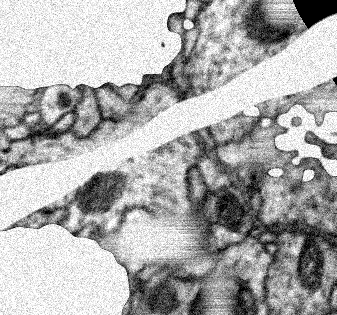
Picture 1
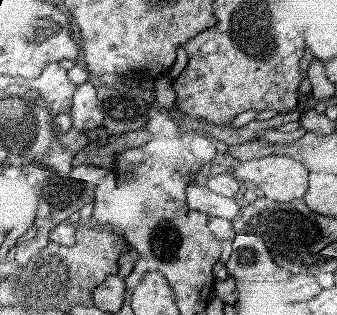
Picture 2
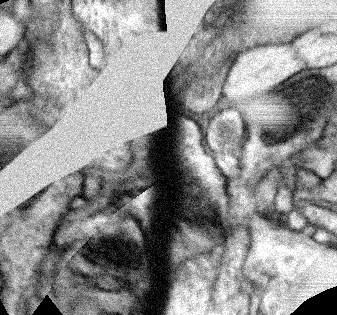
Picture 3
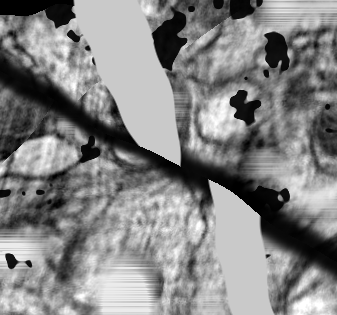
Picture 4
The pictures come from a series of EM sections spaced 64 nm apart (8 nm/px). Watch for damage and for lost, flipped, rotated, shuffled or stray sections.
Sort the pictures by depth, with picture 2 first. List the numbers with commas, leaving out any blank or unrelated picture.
2, 1, 4, 3

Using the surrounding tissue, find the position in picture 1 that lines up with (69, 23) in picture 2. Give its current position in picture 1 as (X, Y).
(313, 242)

